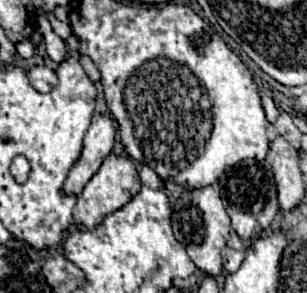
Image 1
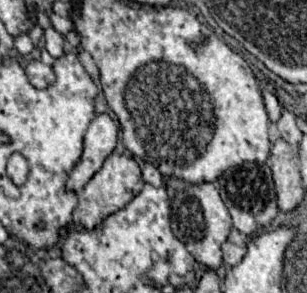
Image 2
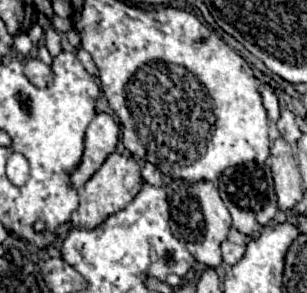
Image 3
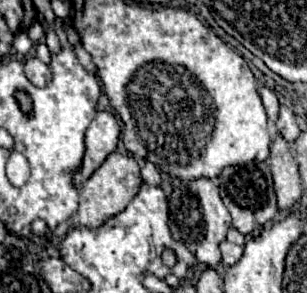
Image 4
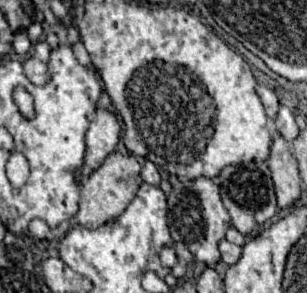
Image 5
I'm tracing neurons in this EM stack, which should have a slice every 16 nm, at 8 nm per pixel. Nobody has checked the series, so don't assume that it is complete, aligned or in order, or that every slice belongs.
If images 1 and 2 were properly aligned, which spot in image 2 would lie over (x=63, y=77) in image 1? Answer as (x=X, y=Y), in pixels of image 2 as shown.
(x=61, y=74)

